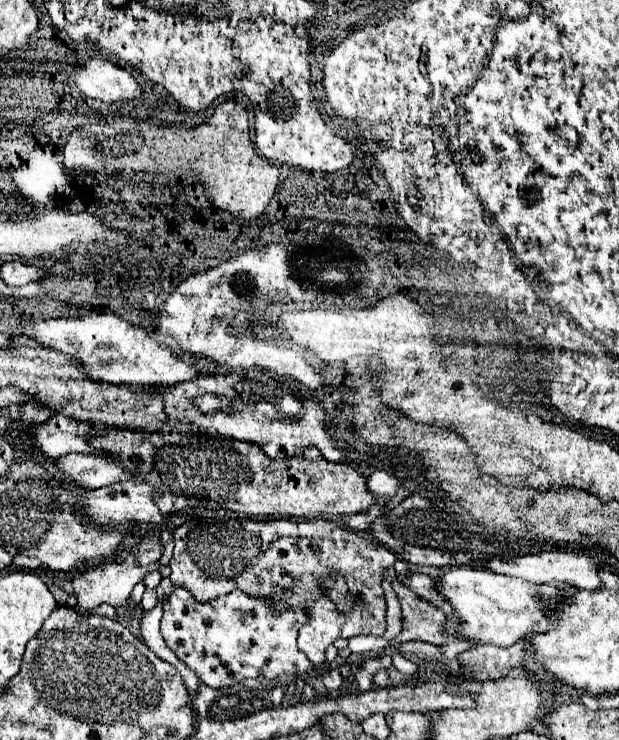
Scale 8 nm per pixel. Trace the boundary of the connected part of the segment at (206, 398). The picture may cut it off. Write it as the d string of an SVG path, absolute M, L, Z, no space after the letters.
M200 395L200 397L194 397L192 403L194 403L202 413L210 413L210 411L230 411L228 399L224 399L224 397L220 397L220 395Z

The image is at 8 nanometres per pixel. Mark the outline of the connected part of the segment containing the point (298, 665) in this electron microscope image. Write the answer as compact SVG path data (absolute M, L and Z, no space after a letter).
M174 589L168 601L162 603L164 617L162 617L162 637L166 645L184 661L208 687L228 687L242 679L276 679L284 673L298 673L300 669L308 669L308 659L302 659L302 653L296 647L296 637L300 625L306 621L304 611L300 609L286 609L282 603L270 605L242 591L234 591L230 595L218 597L210 603L198 603L186 589Z

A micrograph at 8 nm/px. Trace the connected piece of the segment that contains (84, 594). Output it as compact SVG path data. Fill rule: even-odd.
M128 555L122 563L106 563L104 571L102 565L88 569L82 577L76 577L74 593L78 597L78 605L82 609L92 609L102 603L112 607L128 605L130 591L136 583L140 583L147 573L158 571L160 563L156 562L143 570L136 565L136 557Z

